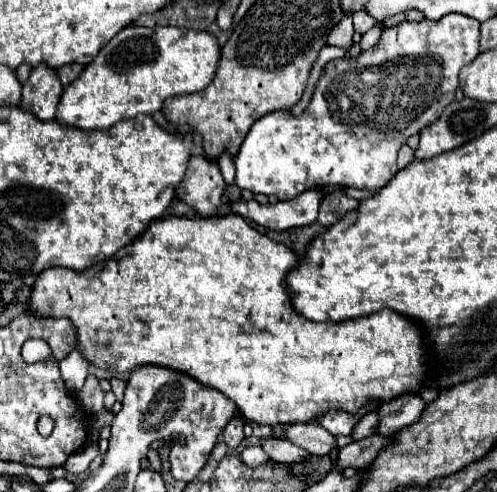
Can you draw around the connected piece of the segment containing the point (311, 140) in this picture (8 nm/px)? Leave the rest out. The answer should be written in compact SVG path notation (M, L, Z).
M449 13L437 21L403 21L385 29L373 49L351 59L333 59L325 65L311 103L301 117L291 117L289 111L273 111L257 119L235 159L237 187L249 189L251 193L275 195L279 201L293 199L307 189L323 185L343 185L377 193L397 173L399 147L405 145L411 135L435 121L453 101L461 67L471 63L477 53L479 23L461 13Z

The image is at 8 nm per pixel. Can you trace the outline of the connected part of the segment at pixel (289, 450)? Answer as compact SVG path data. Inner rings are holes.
M277 437L261 439L261 449L277 463L299 463L309 457L305 449L299 449L297 445L289 443L287 439L277 439Z

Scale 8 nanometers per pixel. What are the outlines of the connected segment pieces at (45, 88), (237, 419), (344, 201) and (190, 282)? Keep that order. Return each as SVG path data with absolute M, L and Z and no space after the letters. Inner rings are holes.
M41 63L41 67L35 67L31 77L23 83L21 107L35 113L41 121L49 121L55 117L61 93L63 85L57 71L47 63Z
M235 413L235 417L233 419L229 419L229 423L225 425L225 431L223 431L223 437L225 437L225 443L233 449L233 447L237 447L241 441L243 441L243 427L245 427L245 419L239 415L239 413Z
M333 191L333 193L329 193L329 195L323 197L321 207L319 207L317 223L323 225L323 227L331 227L341 217L345 217L351 211L355 211L357 207L359 207L359 201L357 199L347 197L343 191Z
M225 215L225 217L161 217L153 221L145 235L139 235L129 243L129 247L123 247L113 255L113 259L107 259L105 263L97 263L85 271L69 271L65 267L49 267L45 269L35 285L31 295L31 307L37 317L67 317L77 327L77 349L85 353L85 357L101 367L101 369L113 369L119 373L133 371L139 365L157 363L163 367L171 367L177 371L185 371L187 375L195 377L199 383L217 387L225 397L229 397L239 413L251 421L261 425L277 425L277 423L319 423L321 415L327 415L329 411L345 411L355 415L357 411L369 407L369 405L383 405L399 395L413 393L417 395L425 387L439 389L437 377L439 367L435 361L435 351L431 345L427 345L427 331L421 327L421 323L393 311L393 309L381 309L367 317L347 319L341 323L317 323L309 321L303 315L299 315L289 299L287 287L285 287L285 275L289 275L289 269L295 269L301 259L283 243L271 241L267 235L261 235L257 229L249 227L249 223L239 215Z

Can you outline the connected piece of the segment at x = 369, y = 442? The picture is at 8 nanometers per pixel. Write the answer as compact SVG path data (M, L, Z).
M371 435L371 437L365 437L361 441L355 441L343 449L339 449L339 455L337 455L337 461L335 465L343 471L345 467L357 467L357 469L363 469L365 465L369 465L377 453L389 443L389 437L381 437L381 435Z

